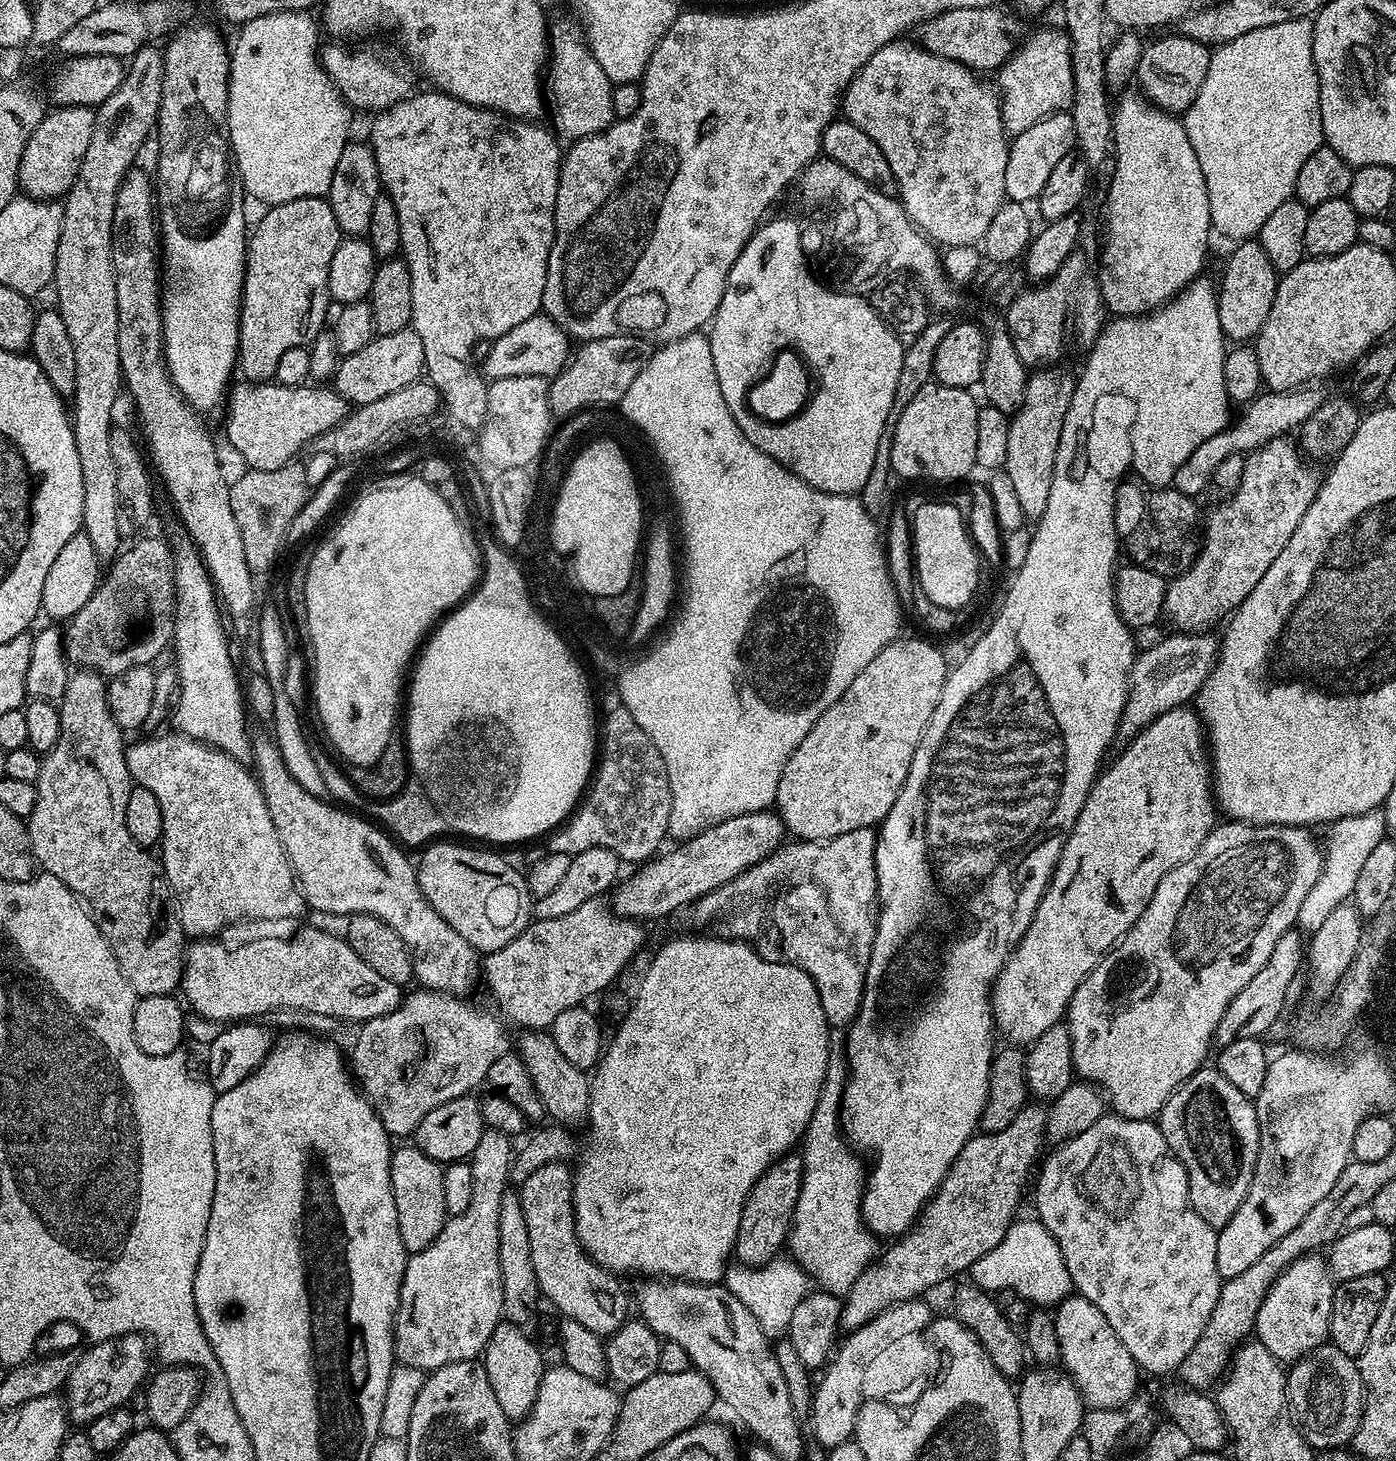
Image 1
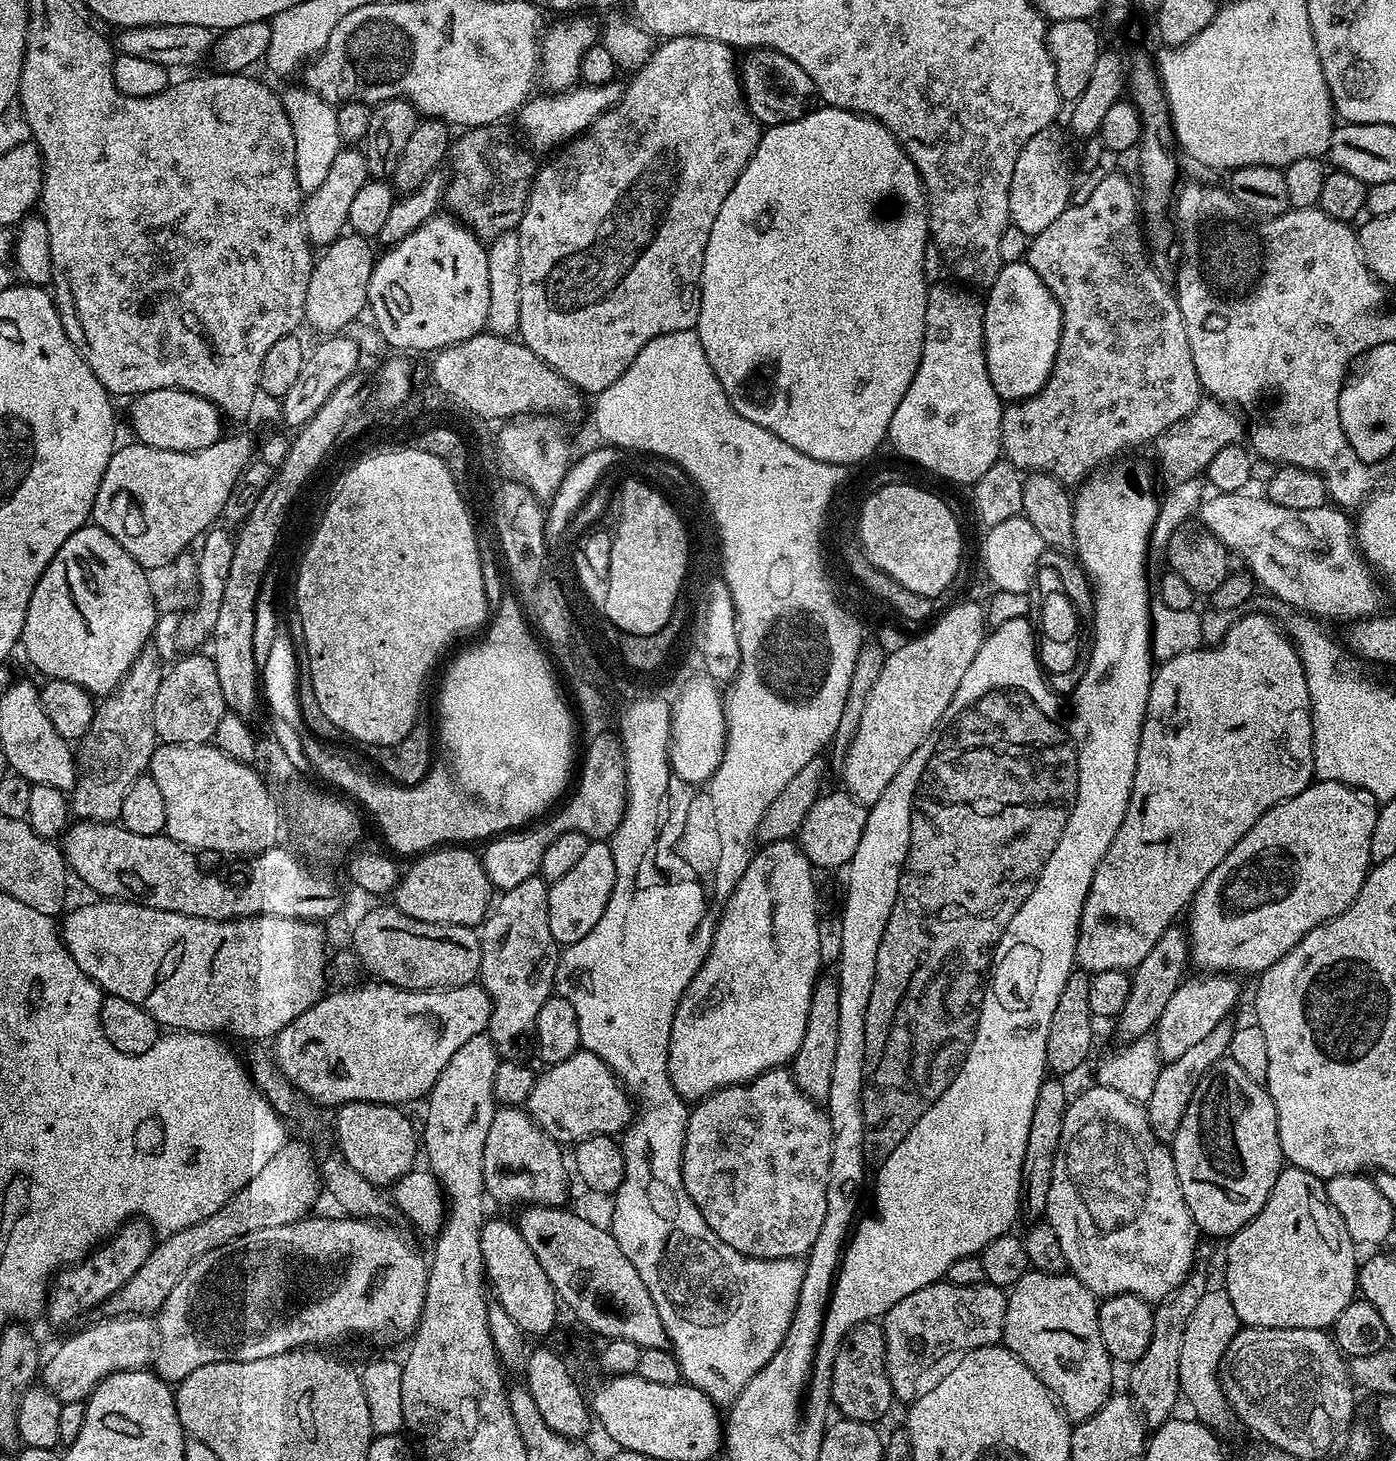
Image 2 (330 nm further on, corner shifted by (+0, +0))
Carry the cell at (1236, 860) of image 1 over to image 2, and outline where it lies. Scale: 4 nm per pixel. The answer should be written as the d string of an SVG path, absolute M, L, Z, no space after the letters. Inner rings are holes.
M1316 780L1302 794L1262 813L1194 894L1186 912L1191 963L1208 974L1266 972L1307 932L1345 912L1368 877L1370 834L1374 834L1377 811L1378 801L1367 792L1333 780Z

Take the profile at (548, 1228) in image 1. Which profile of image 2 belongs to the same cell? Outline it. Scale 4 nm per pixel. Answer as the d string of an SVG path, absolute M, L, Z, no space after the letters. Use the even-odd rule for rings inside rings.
M500 1106L495 1109L493 1114L493 1122L490 1124L490 1130L486 1133L486 1150L484 1151L484 1186L489 1197L492 1196L496 1200L501 1200L504 1204L518 1204L517 1206L527 1205L553 1205L560 1206L565 1202L564 1199L568 1196L568 1172L570 1176L570 1168L564 1165L564 1156L561 1145L554 1138L550 1138L550 1134L543 1132L538 1125L528 1115L527 1111L520 1106Z

